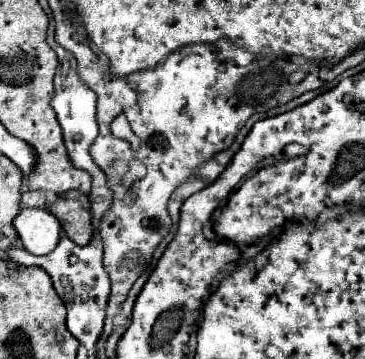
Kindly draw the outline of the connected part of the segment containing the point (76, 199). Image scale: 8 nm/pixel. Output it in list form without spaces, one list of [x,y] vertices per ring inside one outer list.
[[[70,191],[60,195],[56,203],[48,207],[62,223],[62,229],[76,245],[88,245],[92,239],[92,211],[90,199],[84,193]]]

